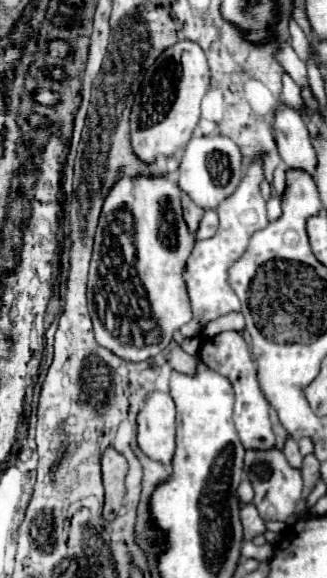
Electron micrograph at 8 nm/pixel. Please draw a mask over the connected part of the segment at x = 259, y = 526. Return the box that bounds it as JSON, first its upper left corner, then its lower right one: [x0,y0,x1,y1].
[241,505,265,541]

